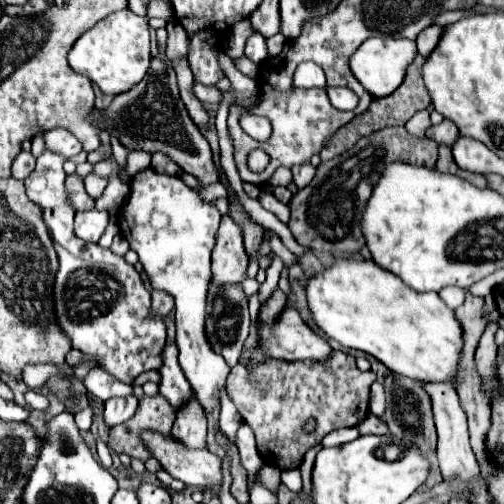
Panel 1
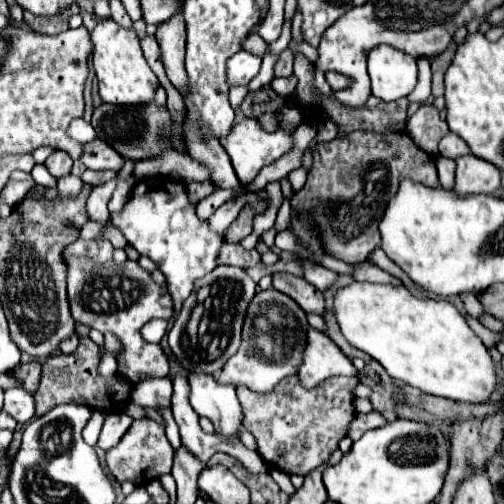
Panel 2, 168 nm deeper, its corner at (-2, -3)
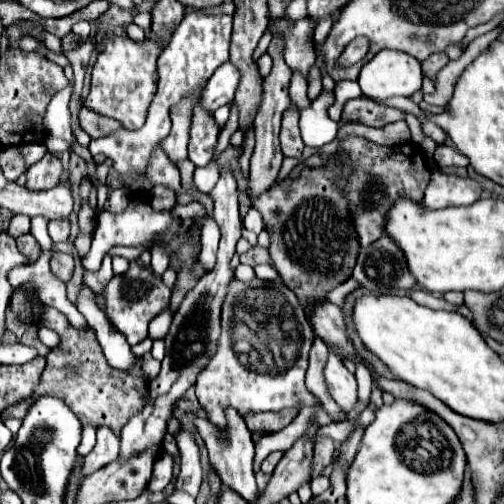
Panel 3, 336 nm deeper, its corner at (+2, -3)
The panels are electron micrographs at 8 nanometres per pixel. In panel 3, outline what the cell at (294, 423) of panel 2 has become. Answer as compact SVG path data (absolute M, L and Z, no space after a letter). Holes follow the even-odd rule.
M283 409L279 413L249 413L245 415L245 423L251 433L277 433L287 427L297 413L299 409Z

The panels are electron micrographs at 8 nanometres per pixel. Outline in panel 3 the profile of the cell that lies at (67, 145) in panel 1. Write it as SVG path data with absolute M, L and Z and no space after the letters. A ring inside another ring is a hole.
M47 153L41 161L33 163L27 171L27 187L33 187L33 191L43 191L49 187L55 187L61 183L63 177L63 165L61 159Z

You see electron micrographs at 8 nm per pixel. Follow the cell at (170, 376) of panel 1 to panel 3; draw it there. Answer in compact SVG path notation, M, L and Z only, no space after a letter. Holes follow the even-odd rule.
M179 429L175 433L175 441L181 451L181 471L175 481L175 489L183 489L189 495L197 495L203 480L203 469L199 463L199 447L191 431Z

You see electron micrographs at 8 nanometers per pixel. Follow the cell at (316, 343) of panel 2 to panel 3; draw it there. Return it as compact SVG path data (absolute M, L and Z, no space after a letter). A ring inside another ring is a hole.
M329 353L323 375L327 389L331 397L337 401L337 405L343 407L345 411L351 411L353 405L357 403L357 379L351 371L347 371L343 359L337 357L335 353Z

